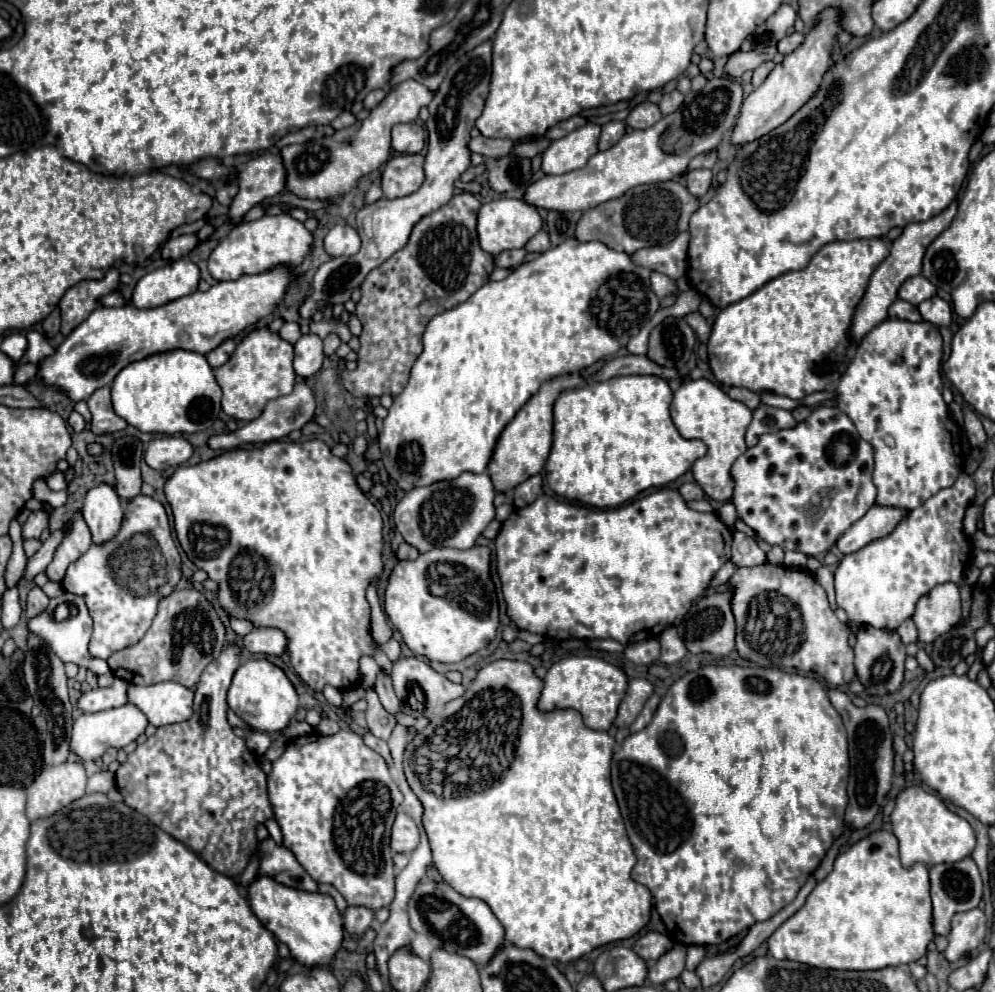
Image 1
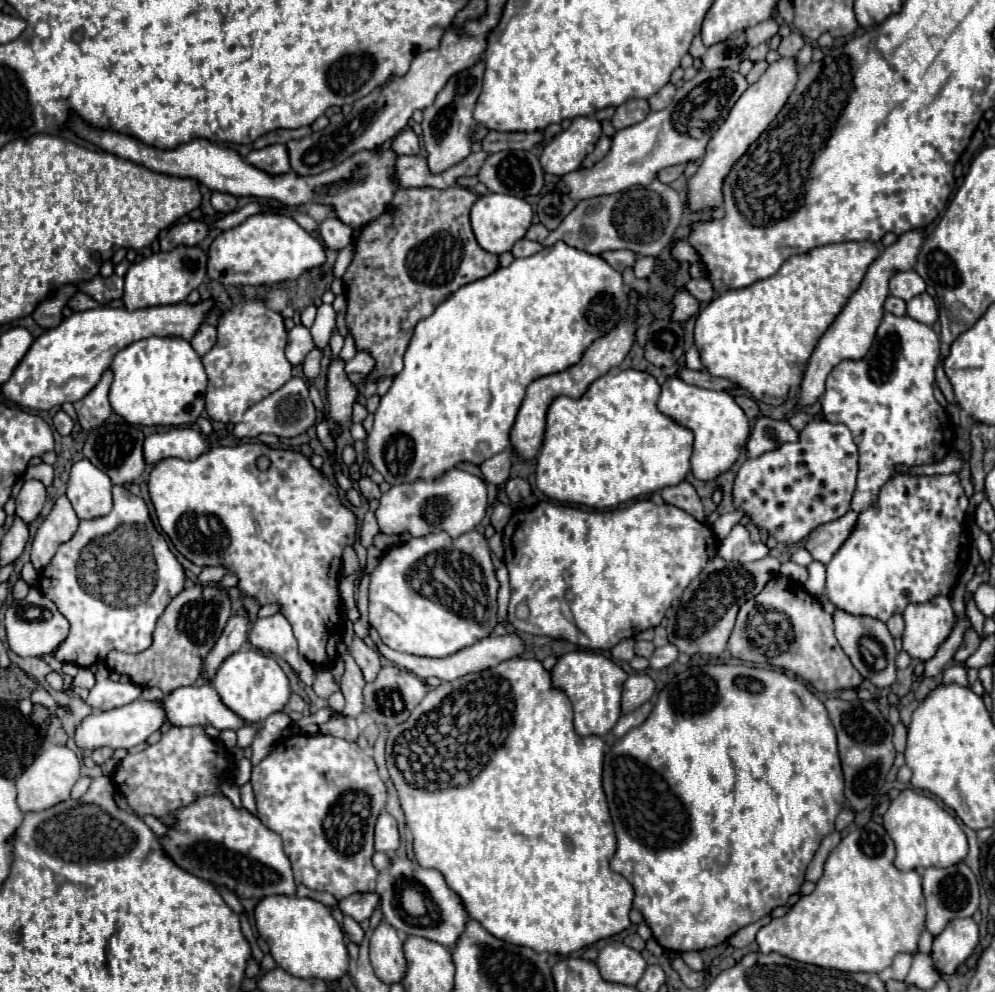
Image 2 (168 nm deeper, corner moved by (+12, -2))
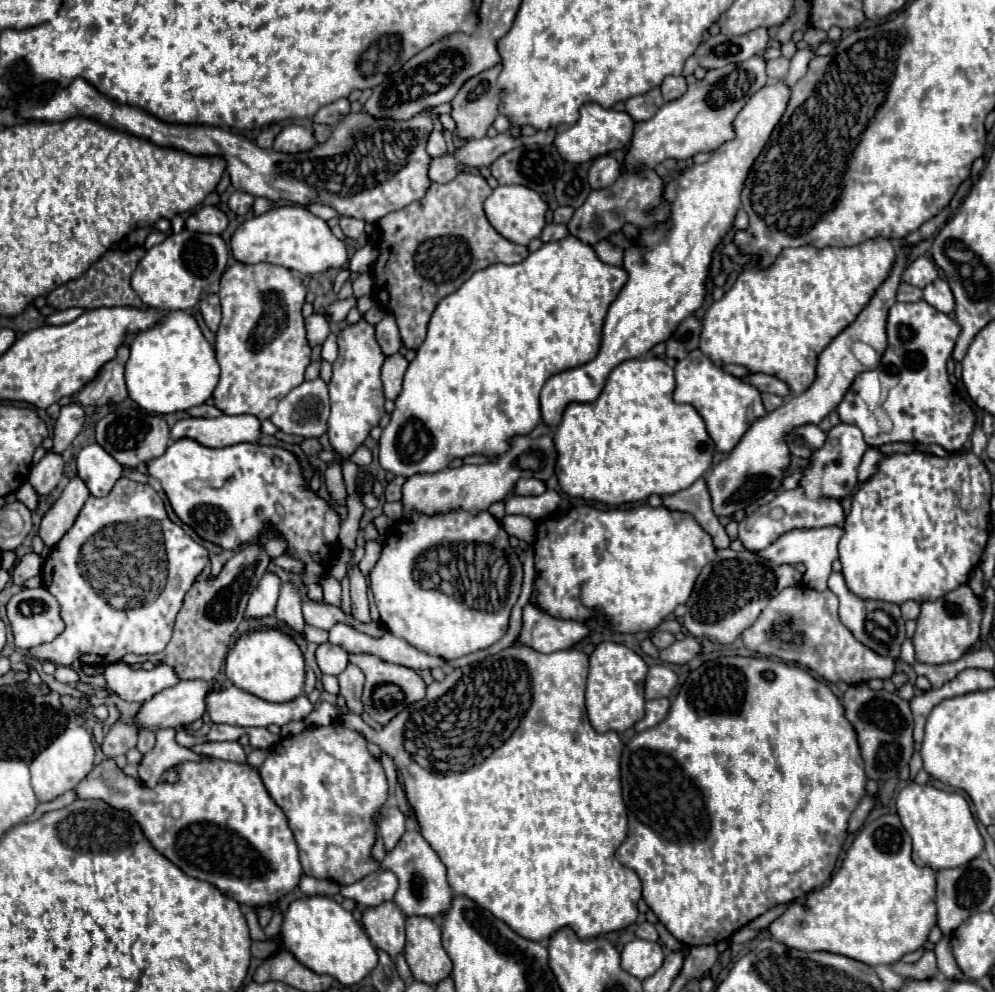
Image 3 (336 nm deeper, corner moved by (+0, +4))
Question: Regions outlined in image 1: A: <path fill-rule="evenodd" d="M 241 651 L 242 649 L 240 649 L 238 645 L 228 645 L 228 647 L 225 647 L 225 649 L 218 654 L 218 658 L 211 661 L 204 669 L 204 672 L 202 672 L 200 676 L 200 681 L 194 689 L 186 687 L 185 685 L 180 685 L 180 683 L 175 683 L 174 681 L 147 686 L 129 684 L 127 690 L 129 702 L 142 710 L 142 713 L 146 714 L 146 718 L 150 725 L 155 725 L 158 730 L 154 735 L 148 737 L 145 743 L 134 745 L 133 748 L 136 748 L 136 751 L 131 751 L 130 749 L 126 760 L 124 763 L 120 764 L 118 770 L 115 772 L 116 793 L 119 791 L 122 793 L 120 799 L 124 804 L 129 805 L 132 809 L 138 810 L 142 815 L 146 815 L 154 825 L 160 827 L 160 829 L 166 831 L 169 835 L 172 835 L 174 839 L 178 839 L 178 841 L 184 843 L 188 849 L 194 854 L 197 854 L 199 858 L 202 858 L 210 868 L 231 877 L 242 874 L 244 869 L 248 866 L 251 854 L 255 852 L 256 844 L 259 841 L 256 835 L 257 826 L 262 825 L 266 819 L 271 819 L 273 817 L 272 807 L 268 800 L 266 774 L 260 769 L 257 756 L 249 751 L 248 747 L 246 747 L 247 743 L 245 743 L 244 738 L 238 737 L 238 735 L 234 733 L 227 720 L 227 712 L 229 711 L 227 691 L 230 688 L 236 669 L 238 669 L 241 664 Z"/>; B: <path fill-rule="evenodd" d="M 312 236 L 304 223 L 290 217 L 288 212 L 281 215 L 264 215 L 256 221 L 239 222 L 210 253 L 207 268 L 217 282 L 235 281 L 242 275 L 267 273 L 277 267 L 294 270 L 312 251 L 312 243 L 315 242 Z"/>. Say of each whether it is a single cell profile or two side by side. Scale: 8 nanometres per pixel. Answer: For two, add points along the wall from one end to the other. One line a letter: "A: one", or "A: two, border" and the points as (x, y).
A: two, border (194, 689), (191, 716), (187, 720), (173, 722), (157, 728)
B: one

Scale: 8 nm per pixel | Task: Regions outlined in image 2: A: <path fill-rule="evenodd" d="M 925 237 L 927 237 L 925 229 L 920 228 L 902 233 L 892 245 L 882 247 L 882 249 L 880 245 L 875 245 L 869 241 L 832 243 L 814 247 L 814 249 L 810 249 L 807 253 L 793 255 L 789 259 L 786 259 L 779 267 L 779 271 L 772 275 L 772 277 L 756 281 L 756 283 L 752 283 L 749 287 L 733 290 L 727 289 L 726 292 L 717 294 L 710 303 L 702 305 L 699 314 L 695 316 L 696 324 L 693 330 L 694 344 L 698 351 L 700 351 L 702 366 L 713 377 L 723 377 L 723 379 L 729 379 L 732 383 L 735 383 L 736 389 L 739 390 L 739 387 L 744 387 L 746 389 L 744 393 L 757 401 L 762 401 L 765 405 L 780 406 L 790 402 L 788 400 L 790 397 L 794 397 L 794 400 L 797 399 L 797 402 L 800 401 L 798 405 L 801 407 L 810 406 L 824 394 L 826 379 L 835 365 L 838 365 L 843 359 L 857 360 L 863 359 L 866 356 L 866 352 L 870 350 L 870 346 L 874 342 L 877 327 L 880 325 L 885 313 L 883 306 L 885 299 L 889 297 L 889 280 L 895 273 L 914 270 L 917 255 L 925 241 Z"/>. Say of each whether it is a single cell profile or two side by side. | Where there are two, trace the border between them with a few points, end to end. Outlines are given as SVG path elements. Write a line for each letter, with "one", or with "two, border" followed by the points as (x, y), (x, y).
A: two, border (881, 249), (844, 306), (819, 337), (806, 363), (797, 399)

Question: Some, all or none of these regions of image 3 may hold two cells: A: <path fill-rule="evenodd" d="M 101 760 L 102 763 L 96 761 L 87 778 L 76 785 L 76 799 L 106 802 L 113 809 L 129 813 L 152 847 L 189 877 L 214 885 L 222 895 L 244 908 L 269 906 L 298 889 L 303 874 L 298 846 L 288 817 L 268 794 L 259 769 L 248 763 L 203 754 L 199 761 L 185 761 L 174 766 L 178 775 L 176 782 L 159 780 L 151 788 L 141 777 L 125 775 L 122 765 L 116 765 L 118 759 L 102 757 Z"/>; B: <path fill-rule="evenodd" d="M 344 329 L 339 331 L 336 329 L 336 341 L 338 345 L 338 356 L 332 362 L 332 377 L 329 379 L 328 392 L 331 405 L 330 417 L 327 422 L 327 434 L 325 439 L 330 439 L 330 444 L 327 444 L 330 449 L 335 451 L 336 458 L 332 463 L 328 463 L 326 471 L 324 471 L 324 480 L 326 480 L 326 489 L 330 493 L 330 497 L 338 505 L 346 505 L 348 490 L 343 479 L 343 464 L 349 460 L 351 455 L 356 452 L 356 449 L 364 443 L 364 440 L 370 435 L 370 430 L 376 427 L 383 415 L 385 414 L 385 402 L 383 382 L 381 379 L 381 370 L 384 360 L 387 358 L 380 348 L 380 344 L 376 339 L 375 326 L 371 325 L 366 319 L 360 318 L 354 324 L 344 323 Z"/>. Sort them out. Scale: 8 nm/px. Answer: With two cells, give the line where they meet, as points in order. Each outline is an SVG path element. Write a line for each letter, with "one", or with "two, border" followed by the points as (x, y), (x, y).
A: one
B: one

